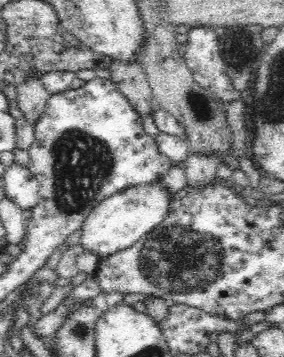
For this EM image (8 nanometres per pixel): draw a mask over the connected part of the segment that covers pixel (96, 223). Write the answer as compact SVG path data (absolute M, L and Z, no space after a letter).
M150 182L127 187L103 199L83 221L80 229L80 245L90 253L104 258L122 252L140 238L144 238L168 215L171 193L162 182Z

